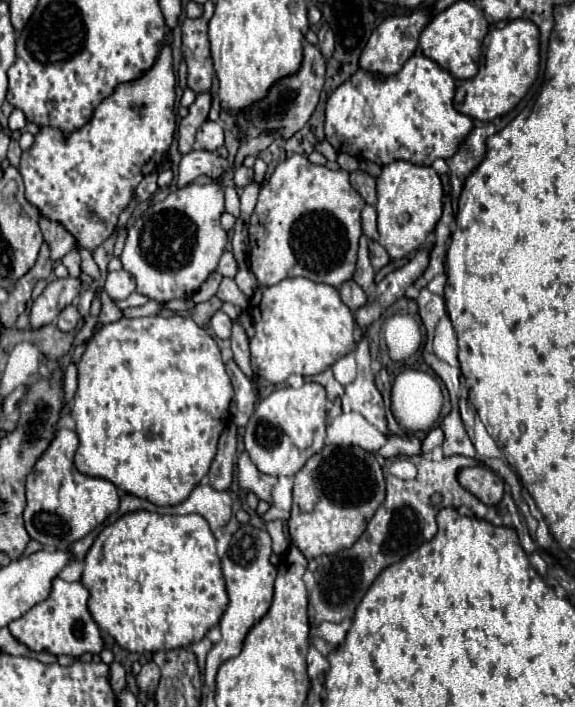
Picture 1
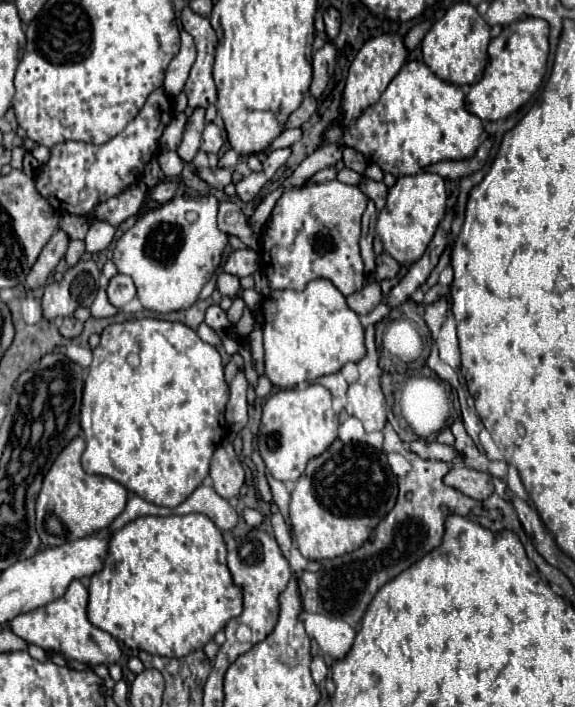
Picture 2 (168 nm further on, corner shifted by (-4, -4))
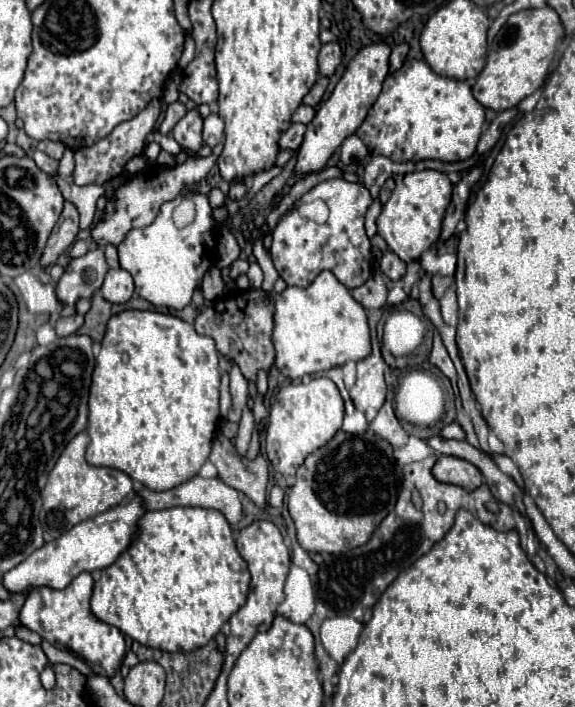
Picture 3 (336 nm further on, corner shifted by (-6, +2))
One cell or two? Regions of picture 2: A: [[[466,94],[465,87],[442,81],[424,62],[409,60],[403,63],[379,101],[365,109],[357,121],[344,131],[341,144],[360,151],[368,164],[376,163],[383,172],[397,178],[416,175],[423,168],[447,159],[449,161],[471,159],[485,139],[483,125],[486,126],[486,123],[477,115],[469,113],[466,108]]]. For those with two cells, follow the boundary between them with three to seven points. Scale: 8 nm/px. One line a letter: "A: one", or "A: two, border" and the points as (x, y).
A: one

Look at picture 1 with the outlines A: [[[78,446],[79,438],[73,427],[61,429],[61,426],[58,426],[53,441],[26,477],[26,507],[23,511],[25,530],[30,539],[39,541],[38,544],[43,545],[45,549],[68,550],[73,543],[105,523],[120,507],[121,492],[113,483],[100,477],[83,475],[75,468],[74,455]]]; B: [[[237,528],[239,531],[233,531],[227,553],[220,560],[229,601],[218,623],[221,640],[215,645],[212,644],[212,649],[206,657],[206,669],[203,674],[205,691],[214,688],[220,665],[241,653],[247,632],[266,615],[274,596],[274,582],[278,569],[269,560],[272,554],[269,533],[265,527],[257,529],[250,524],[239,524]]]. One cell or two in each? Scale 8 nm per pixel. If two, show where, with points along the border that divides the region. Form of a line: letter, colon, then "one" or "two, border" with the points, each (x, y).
A: one
B: one

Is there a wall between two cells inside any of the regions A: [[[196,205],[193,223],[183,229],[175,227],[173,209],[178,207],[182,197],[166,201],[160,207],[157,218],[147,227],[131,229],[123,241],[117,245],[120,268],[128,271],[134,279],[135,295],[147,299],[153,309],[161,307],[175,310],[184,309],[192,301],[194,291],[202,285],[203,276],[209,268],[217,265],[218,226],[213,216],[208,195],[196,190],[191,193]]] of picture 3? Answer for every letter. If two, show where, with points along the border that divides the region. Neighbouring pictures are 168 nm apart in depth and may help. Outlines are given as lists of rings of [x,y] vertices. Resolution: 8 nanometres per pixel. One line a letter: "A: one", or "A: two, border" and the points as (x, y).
A: one

